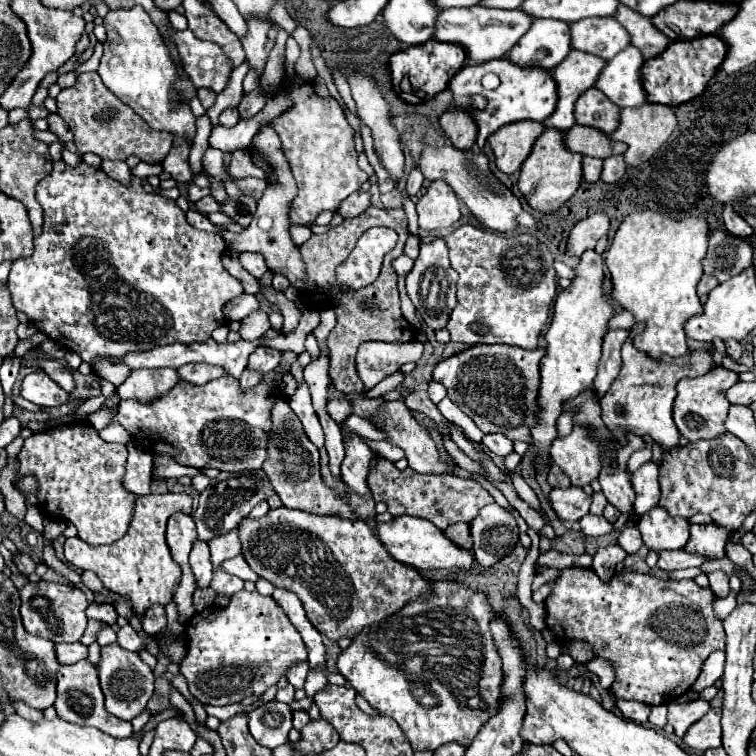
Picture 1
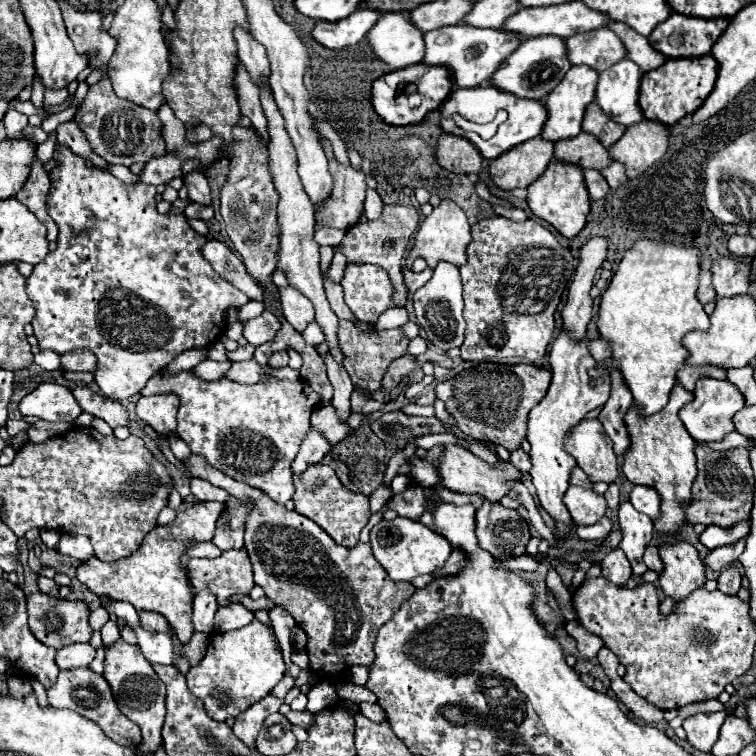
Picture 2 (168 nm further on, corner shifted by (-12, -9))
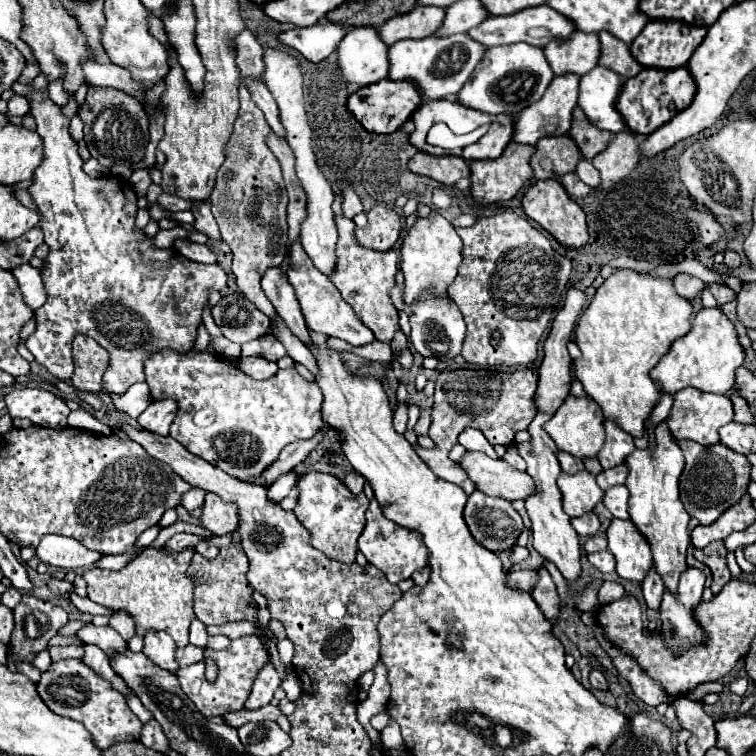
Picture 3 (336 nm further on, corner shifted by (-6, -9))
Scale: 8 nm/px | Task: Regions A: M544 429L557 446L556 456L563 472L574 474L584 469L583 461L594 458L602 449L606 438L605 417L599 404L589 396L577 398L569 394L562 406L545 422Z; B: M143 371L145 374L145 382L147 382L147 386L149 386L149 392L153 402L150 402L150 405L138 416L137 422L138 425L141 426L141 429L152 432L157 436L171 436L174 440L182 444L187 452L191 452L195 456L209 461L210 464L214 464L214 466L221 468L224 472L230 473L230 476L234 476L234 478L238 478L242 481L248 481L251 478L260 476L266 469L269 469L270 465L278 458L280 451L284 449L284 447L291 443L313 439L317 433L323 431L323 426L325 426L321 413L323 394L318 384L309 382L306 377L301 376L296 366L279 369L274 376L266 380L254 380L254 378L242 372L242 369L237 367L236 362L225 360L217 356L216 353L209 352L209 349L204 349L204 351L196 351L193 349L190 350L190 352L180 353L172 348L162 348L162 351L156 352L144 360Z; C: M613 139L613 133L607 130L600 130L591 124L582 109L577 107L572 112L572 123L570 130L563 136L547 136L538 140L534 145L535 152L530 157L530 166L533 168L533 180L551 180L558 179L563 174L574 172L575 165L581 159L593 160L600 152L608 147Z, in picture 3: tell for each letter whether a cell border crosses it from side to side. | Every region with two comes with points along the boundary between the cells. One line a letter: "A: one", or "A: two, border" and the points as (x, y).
A: two, border (557, 449), (559, 448), (570, 453), (582, 461)
B: two, border (153, 399), (171, 398), (177, 404), (177, 411), (168, 429), (169, 434)
C: two, border (568, 133), (567, 135), (577, 147), (582, 158)

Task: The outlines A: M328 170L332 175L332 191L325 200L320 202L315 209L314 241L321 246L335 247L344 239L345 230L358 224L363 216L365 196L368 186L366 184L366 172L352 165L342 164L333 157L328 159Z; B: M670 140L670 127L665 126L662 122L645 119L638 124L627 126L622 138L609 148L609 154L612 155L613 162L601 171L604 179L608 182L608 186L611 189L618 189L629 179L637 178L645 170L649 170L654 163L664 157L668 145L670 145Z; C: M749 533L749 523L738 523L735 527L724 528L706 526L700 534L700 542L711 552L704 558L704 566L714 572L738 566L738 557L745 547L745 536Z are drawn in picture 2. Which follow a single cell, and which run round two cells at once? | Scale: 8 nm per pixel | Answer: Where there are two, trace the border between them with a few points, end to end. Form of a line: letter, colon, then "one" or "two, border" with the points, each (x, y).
A: two, border (315, 229), (336, 227), (344, 230)
B: two, border (613, 161), (619, 161), (626, 167), (626, 177), (628, 179)
C: two, border (744, 539), (741, 538), (727, 546), (720, 546), (710, 550)

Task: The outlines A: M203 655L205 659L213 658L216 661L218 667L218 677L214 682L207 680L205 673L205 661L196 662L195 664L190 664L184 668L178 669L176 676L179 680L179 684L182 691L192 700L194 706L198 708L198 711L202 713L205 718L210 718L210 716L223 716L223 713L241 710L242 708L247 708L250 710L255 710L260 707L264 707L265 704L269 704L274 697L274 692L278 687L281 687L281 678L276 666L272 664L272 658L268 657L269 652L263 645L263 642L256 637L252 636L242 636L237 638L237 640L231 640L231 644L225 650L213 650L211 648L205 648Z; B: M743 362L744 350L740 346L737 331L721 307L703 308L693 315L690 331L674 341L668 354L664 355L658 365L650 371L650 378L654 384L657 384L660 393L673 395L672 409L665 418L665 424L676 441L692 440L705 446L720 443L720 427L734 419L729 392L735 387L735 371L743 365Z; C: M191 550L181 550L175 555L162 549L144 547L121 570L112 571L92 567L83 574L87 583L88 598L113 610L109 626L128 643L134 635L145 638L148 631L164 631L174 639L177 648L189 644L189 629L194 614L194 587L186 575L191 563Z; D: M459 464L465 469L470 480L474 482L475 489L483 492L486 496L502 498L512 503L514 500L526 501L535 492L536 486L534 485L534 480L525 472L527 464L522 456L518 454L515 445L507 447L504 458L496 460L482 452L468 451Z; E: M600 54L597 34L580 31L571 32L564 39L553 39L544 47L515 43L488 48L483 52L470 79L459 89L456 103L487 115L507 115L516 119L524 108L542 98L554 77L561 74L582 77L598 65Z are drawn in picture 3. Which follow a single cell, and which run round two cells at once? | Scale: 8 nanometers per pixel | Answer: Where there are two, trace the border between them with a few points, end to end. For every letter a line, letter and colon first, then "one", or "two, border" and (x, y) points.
A: two, border (268, 657), (254, 676), (244, 703), (245, 707)
B: two, border (672, 394), (684, 387), (690, 386), (696, 387), (701, 391), (728, 395)
C: two, border (114, 611), (123, 610), (133, 619), (135, 634)
D: two, border (500, 459), (512, 465), (524, 471)
E: two, border (543, 47), (543, 55), (555, 76)

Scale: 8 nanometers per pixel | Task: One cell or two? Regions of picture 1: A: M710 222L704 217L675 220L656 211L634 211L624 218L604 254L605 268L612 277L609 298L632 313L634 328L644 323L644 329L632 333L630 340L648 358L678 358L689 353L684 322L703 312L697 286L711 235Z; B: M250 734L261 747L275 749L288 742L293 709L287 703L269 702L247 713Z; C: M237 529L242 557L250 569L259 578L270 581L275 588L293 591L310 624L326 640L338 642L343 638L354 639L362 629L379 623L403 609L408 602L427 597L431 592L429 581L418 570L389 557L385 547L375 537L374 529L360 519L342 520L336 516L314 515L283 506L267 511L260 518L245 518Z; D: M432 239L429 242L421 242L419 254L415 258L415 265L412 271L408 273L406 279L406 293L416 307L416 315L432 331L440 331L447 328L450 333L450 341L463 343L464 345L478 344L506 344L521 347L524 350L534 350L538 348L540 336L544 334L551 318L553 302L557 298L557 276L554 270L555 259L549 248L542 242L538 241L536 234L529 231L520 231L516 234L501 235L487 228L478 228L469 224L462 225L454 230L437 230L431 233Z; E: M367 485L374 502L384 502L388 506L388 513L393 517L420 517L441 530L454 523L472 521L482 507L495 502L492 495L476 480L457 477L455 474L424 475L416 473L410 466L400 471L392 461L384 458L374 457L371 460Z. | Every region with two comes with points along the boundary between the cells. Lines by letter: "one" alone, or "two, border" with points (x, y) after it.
A: one
B: one
C: one
D: two, border (434, 237), (445, 243), (449, 264), (457, 275), (456, 304), (447, 320), (447, 327)
E: one

